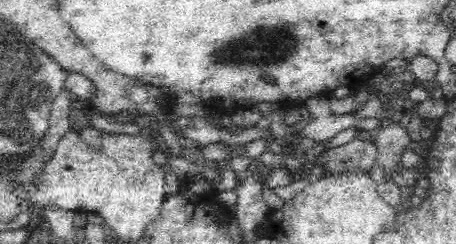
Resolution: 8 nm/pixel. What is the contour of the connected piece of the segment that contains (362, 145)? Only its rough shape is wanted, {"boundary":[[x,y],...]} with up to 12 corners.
{"boundary":[[358,136],[327,152],[327,174],[373,169],[377,146]]}

